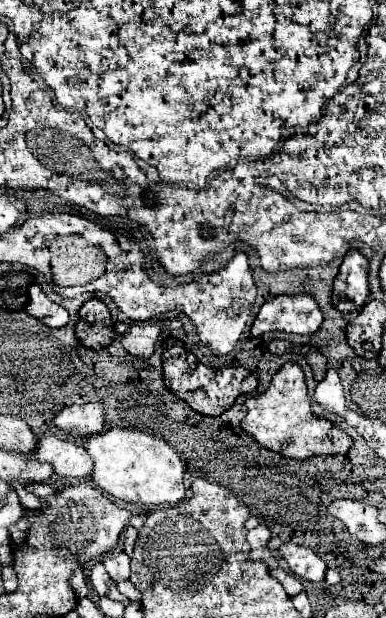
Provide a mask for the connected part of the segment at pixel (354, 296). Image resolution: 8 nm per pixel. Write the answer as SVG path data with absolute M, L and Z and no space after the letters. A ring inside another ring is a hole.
M350 250L340 266L340 272L332 286L334 308L340 312L356 312L366 304L368 298L368 260L358 252Z

